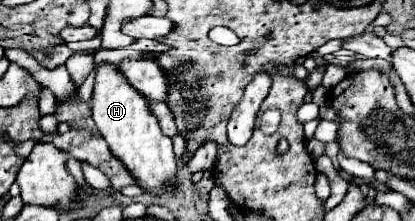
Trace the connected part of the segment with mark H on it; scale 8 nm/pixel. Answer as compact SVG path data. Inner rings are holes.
M101 65L95 69L97 81L91 97L93 121L107 141L115 159L119 159L125 169L133 175L137 185L149 195L163 195L165 191L177 185L177 161L173 155L171 139L161 133L155 115L149 111L149 103L143 95L139 95L119 73L115 65Z

